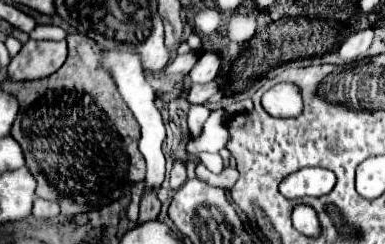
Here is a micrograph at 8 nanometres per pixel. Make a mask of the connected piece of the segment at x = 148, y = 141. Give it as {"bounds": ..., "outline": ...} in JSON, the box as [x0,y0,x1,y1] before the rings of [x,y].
{"bounds":[100,50,166,190],"outline":[[[102,50],[102,58],[100,58],[100,66],[102,70],[108,70],[108,74],[112,74],[112,80],[116,82],[116,88],[122,96],[122,100],[128,104],[128,108],[134,112],[140,128],[142,128],[142,138],[138,142],[138,148],[146,160],[146,178],[144,178],[144,190],[158,190],[164,180],[164,152],[162,152],[162,142],[166,138],[166,130],[164,130],[164,122],[162,116],[154,104],[154,90],[152,86],[146,82],[144,76],[144,68],[140,58],[136,58],[136,54],[120,54],[120,50]]]}

